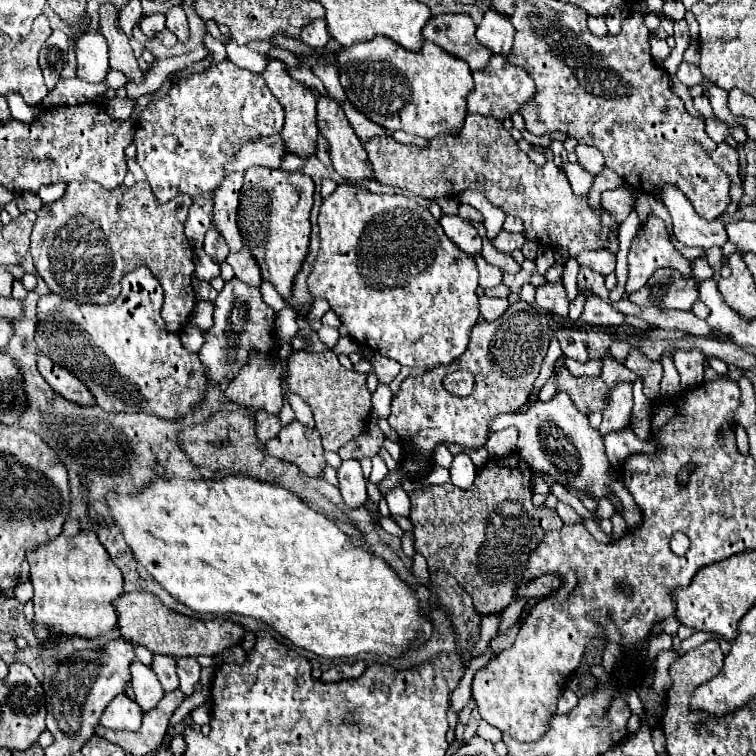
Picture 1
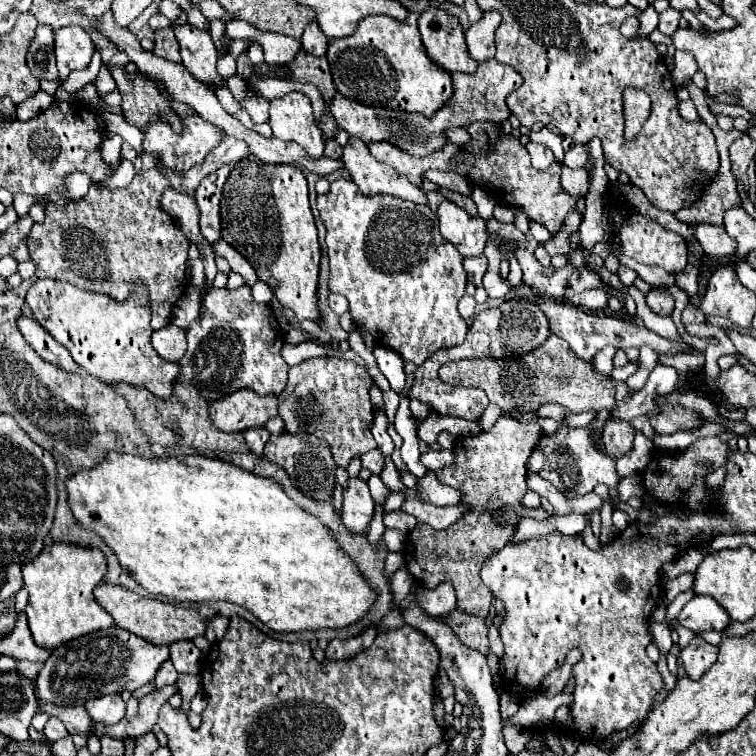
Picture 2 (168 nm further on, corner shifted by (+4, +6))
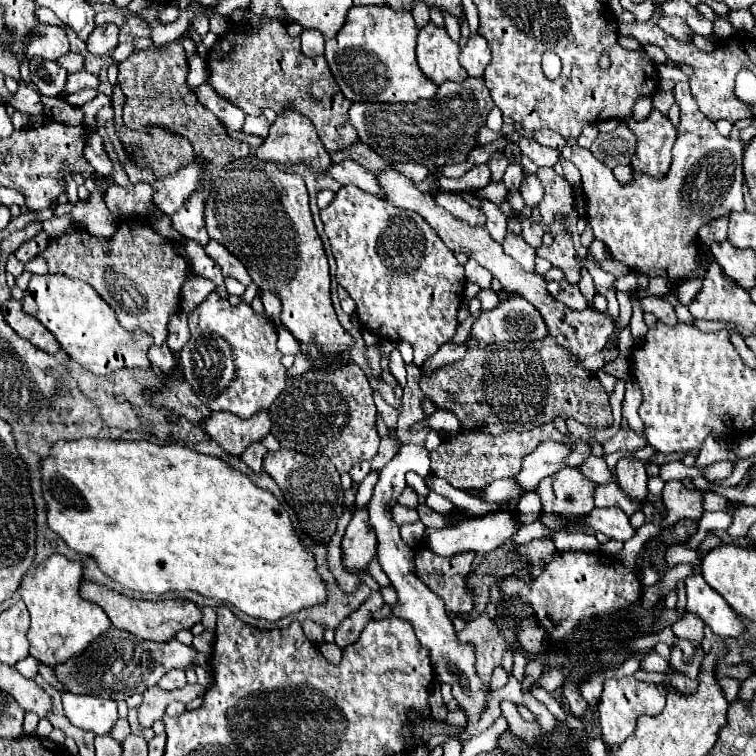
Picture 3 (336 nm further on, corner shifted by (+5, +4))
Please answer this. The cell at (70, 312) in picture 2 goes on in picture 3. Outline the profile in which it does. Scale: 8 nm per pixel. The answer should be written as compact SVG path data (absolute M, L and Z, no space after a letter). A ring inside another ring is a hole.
M33 275L23 297L23 311L47 327L61 349L81 367L95 375L109 375L123 367L149 369L147 349L151 335L143 331L123 331L115 319L115 311L83 281L67 279L65 275Z

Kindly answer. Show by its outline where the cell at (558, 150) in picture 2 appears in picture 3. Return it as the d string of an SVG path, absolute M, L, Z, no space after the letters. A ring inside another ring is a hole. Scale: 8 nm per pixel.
M687 81L677 83L677 85L673 87L673 95L675 95L677 105L681 107L681 121L679 121L679 127L677 127L677 141L675 141L675 147L673 147L673 161L671 161L671 167L669 167L669 171L667 171L661 179L655 179L655 177L651 177L651 175L643 175L643 171L633 169L633 171L631 171L631 181L625 183L625 185L621 185L621 183L613 177L613 171L611 171L609 167L605 167L599 159L595 159L593 153L591 153L589 149L583 149L583 147L579 147L579 145L565 145L561 153L563 153L565 159L573 161L573 163L577 165L577 169L581 171L583 191L585 191L585 199L587 199L587 219L589 219L589 223L591 223L591 227L593 227L595 239L599 239L599 241L603 241L603 243L607 245L607 249L609 249L609 253L611 253L613 259L623 261L631 271L641 273L641 275L647 275L647 277L663 277L663 279L669 279L669 281L703 279L705 273L707 273L707 269L709 269L709 263L707 263L705 259L701 259L701 255L699 255L699 249L697 249L697 231L701 229L701 225L705 225L705 223L709 223L709 221L715 221L715 219L721 219L721 217L725 217L725 215L729 215L729 213L733 213L733 211L745 211L745 207L743 207L743 181L745 181L745 179L743 179L743 145L745 145L745 143L743 143L743 141L735 141L735 139L729 139L729 137L723 137L723 135L717 131L717 127L713 125L713 121L709 121L709 119L699 111L699 107L697 107L697 103L695 103L695 99L693 99L689 87L687 87Z

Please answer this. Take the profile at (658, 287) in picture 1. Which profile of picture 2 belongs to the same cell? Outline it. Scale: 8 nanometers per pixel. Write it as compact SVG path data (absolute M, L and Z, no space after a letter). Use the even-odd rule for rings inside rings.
M662 287L650 289L650 293L646 295L646 303L658 315L670 315L674 311L674 297L668 293L668 289Z

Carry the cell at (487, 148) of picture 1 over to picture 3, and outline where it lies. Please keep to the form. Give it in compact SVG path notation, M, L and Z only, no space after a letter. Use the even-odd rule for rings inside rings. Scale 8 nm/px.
M541 167L537 171L537 177L545 185L545 197L539 203L541 223L545 229L551 229L555 215L557 213L567 215L573 209L575 199L571 195L571 185L561 175L557 175L557 171L553 167Z

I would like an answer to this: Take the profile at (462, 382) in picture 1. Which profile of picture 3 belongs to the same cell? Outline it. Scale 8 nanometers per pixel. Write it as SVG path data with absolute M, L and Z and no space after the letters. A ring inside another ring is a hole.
M551 335L529 343L481 343L469 337L465 345L467 353L463 359L447 363L433 373L423 373L419 379L421 391L437 409L457 415L461 431L483 431L491 435L527 431L557 417L571 417L591 429L607 429L613 425L609 395L597 375L583 371Z

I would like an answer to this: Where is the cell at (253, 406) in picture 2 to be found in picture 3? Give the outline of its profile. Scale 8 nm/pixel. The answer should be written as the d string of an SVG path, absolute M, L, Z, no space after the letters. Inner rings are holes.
M219 411L213 413L203 427L207 435L217 441L227 455L241 457L241 453L251 443L261 441L269 433L271 419L267 411L259 411L259 415L253 415L251 419L239 419L237 415Z

